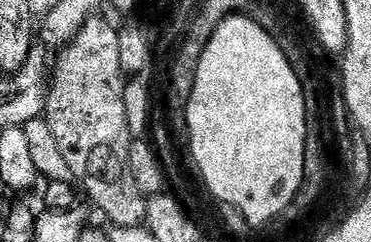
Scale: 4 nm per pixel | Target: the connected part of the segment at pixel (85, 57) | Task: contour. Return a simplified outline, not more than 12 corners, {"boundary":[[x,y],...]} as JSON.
{"boundary":[[91,16],[56,55],[44,119],[113,226],[141,226],[119,30]]}

